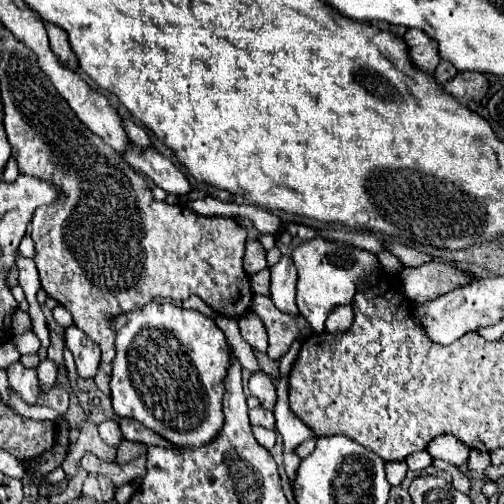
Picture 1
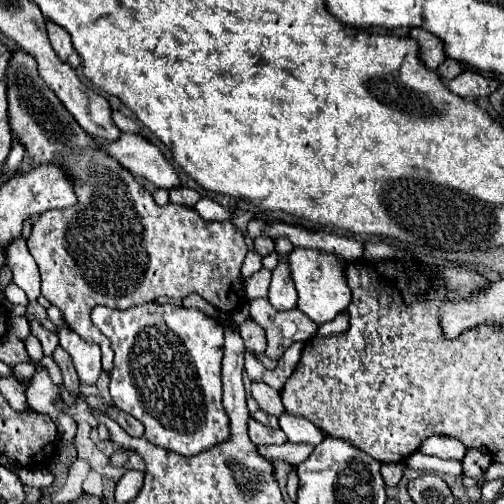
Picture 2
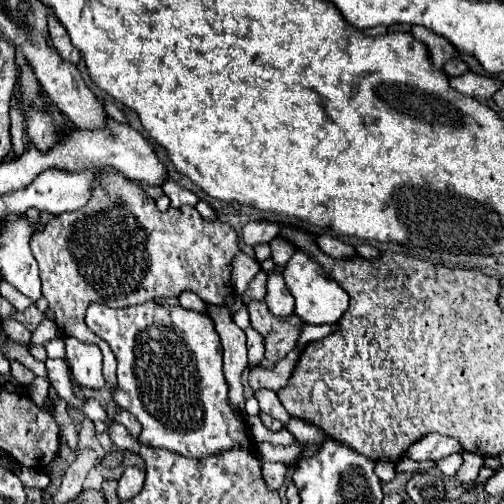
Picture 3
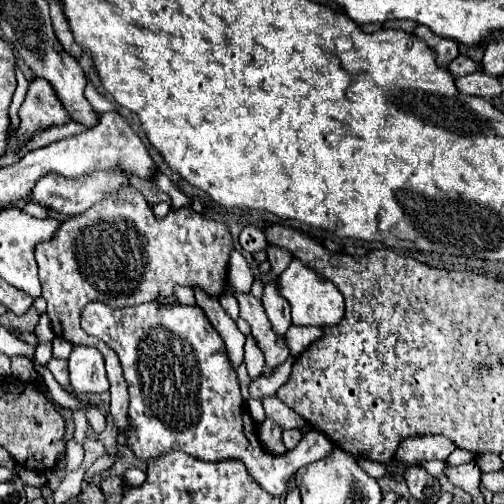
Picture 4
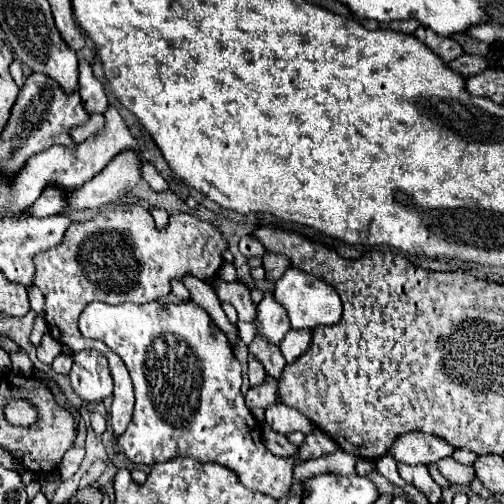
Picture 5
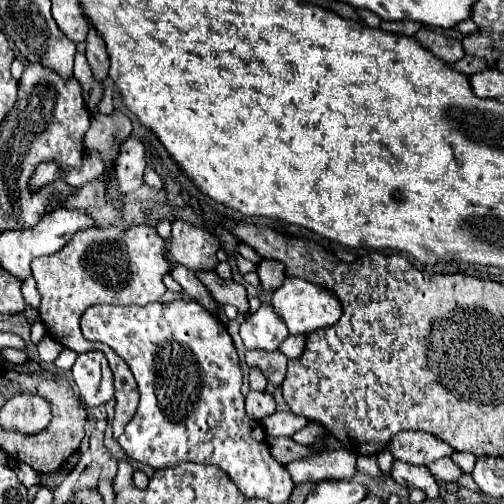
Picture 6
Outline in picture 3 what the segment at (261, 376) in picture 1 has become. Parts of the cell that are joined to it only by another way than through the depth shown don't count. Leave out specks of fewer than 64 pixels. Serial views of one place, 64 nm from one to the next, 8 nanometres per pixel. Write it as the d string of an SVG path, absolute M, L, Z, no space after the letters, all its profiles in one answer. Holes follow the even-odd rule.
M256 390L254 396L256 396L262 412L266 412L272 418L280 420L282 424L286 424L290 420L290 414L282 408L282 404L280 404L280 400L278 400L278 396L276 396L274 390Z

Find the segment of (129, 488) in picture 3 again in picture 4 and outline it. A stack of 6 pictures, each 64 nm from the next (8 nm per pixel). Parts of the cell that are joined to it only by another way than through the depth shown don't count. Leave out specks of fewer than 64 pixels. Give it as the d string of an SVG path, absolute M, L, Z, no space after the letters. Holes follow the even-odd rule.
M130 468L130 470L123 475L123 479L129 486L138 487L146 480L146 474L144 474L142 470L138 470L138 468Z

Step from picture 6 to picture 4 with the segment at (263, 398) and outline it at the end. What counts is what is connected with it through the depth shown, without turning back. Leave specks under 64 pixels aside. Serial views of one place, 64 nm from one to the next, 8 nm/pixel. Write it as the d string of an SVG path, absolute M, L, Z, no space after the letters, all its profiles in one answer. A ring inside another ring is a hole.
M288 358L284 364L280 364L276 370L272 370L270 376L258 376L256 380L250 382L250 396L260 400L262 396L270 396L270 394L276 394L276 390L288 382L290 378L290 370L292 370L292 364L294 364L296 358Z

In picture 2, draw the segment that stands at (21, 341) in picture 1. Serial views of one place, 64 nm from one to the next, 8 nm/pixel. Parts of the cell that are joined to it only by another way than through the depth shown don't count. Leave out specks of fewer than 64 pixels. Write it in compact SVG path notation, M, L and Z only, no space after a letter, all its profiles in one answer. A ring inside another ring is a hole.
M30 334L30 336L24 340L24 346L26 346L26 352L28 352L28 356L30 356L34 362L40 362L40 358L44 356L44 352L42 352L42 346L40 346L38 338Z

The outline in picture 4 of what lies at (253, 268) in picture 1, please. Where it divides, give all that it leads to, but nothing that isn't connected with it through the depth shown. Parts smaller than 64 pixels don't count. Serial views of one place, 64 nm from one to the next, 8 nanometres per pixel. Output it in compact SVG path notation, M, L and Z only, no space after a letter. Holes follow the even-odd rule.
M232 252L230 256L230 270L228 270L228 282L234 286L236 292L250 292L250 286L254 282L254 274L250 264L240 252Z

